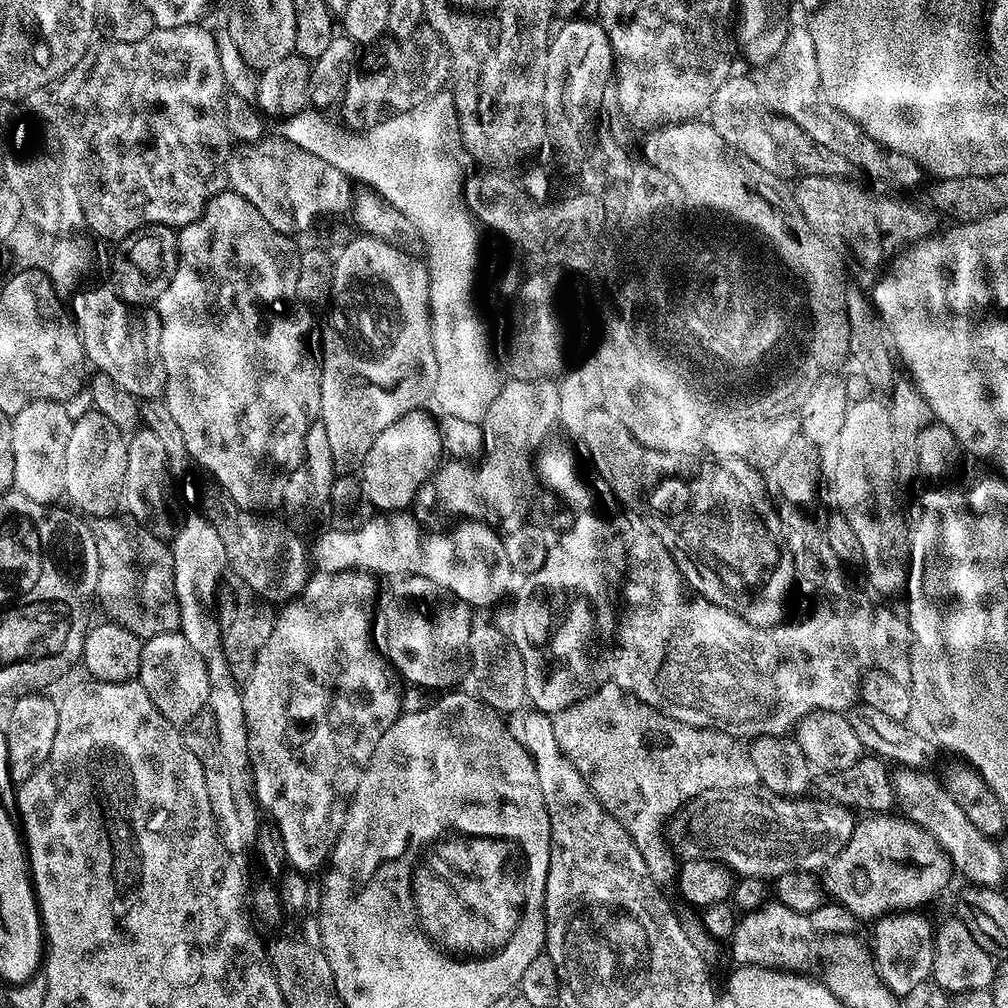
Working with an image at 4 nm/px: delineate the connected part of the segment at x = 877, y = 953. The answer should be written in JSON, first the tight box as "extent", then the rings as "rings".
{"extent":[870,910,936,997],"rings":[[[903,910],[879,917],[871,925],[872,944],[870,940],[870,957],[875,965],[881,982],[894,995],[902,997],[910,994],[918,982],[929,979],[932,963],[935,960],[936,934],[931,924],[916,910]]]}

